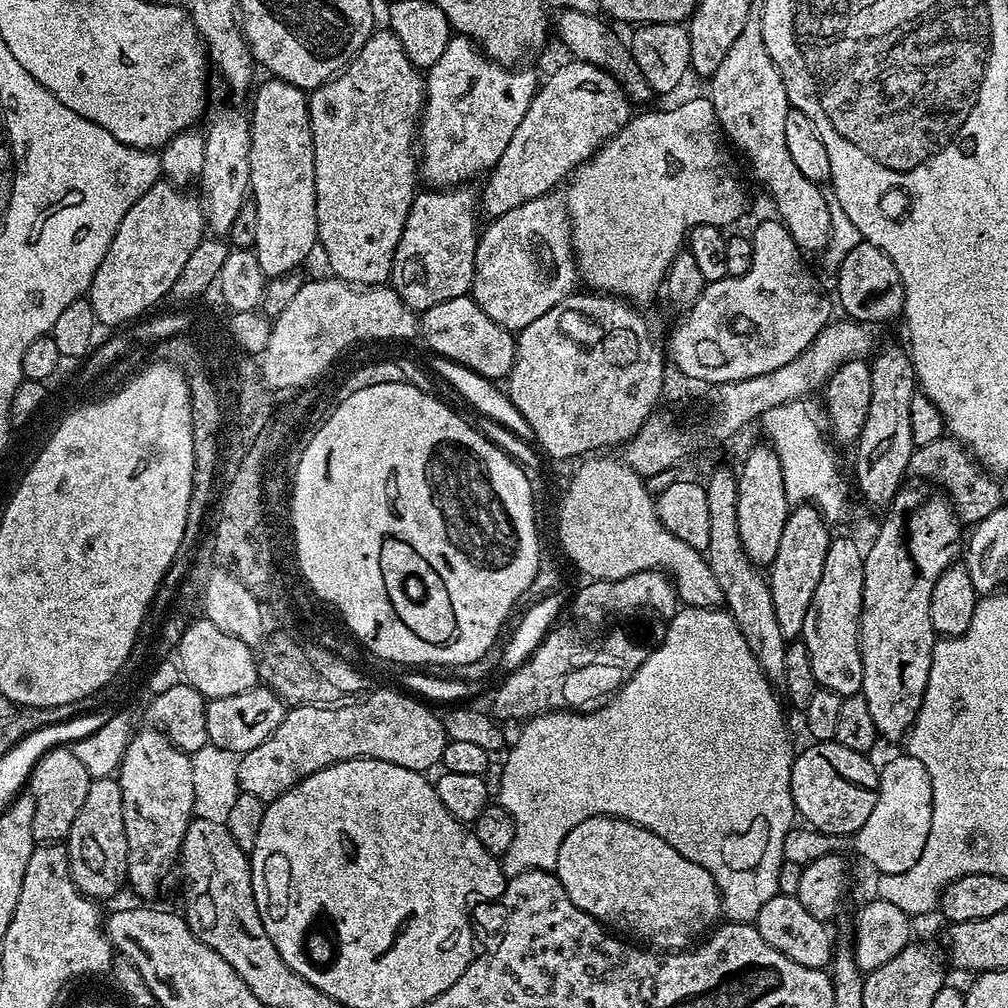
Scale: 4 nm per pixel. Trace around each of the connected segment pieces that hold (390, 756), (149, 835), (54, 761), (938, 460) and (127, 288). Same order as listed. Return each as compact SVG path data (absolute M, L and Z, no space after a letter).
M392 688L369 691L357 704L298 704L285 711L282 722L254 750L237 762L237 785L241 792L266 802L277 800L310 774L343 760L381 760L406 766L406 770L427 773L441 763L448 745L443 719L431 712L423 699Z
M144 726L137 731L126 746L126 754L120 763L118 773L122 790L122 822L126 822L126 846L128 847L127 883L140 896L152 896L160 888L168 867L177 863L188 824L193 820L195 810L194 770L192 756L182 751L166 738L159 728Z
M68 746L49 749L33 766L26 788L34 798L34 838L37 844L58 844L67 841L70 826L74 826L74 818L78 818L78 810L82 810L82 802L86 802L86 790L90 790L92 781L92 776L86 774L86 766L82 766L78 754L74 754L71 747Z
M945 434L927 446L915 446L908 463L908 471L917 481L939 486L944 495L952 501L952 509L956 517L965 525L978 523L986 514L994 514L994 510L1005 507L1004 488L993 473L983 469L976 463L971 451L959 440Z
M158 182L126 210L126 218L122 218L122 226L118 226L86 293L97 325L124 324L143 317L143 312L163 301L178 282L186 258L206 236L201 201L188 192L175 184Z

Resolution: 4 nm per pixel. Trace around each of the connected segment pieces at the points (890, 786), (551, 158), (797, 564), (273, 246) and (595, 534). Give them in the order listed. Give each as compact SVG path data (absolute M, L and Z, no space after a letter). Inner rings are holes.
M907 752L890 759L879 769L878 802L870 817L856 832L853 842L857 852L881 875L905 873L914 866L925 849L933 822L933 787L926 766Z
M573 59L567 63L554 69L548 81L537 87L530 110L526 110L518 130L514 130L514 138L510 138L502 158L487 173L484 193L481 191L478 196L485 217L501 216L506 210L514 210L514 206L522 206L522 202L530 202L530 198L553 191L559 180L565 181L610 137L627 126L630 101L619 82L598 66Z
M812 504L795 505L788 513L786 530L782 530L782 539L778 545L778 554L774 554L774 562L767 573L768 585L774 598L774 614L778 618L778 626L782 629L784 639L789 642L800 636L802 626L806 622L806 610L810 610L814 590L818 590L818 582L822 579L822 566L826 566L826 550L834 539L833 533L828 533L828 528L829 521L824 519L819 508Z
M268 78L265 81L250 107L250 196L256 202L258 214L254 255L264 276L271 278L297 271L311 254L312 247L317 247L318 237L308 96L305 89L285 80Z
M588 458L583 461L584 464L576 473L570 476L567 481L567 489L563 493L564 501L560 504L560 544L564 547L564 552L570 559L576 563L576 568L580 572L585 572L585 577L593 580L617 580L618 578L626 578L626 574L638 574L638 570L659 570L668 577L676 587L677 599L685 606L691 608L717 608L721 607L724 602L722 588L718 585L718 578L714 578L714 570L710 570L705 553L699 548L690 546L686 542L682 542L682 538L678 538L674 534L670 534L670 530L666 530L666 526L662 526L662 522L656 513L656 502L653 493L648 491L648 485L645 477L639 476L633 468L629 468L627 464L616 460L596 460L600 458Z

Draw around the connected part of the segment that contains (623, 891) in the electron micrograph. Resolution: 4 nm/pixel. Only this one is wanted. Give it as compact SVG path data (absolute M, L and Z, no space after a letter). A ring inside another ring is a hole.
M591 816L586 818L586 822L578 822L578 826L562 838L554 871L566 894L570 894L570 902L574 902L578 910L586 910L586 914L609 930L620 934L632 932L633 941L649 940L652 943L649 945L656 950L687 949L722 916L720 891L710 870L702 870L702 866L698 866L698 862L690 862L690 858L682 858L682 854L678 854L670 842L662 842L658 834L617 816Z

